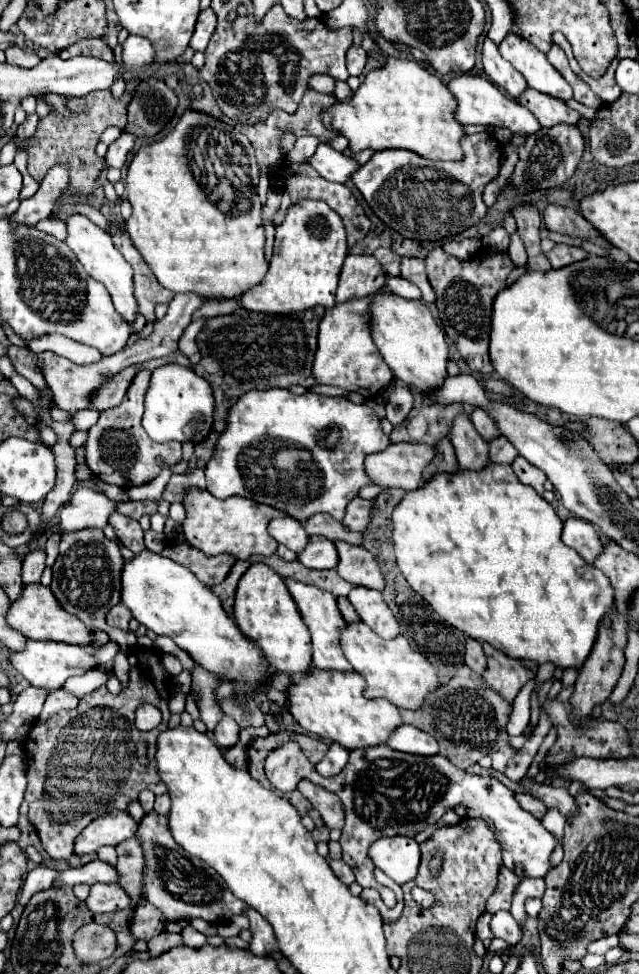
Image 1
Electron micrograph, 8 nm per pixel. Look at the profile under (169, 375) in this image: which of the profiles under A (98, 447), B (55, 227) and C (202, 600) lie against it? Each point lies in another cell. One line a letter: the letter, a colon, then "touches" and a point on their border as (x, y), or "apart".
A: touches (142, 416)
B: apart
C: apart

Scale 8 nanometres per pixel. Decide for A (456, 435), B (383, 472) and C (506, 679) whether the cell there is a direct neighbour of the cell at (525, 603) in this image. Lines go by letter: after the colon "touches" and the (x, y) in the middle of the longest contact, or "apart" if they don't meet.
A: touches (473, 469)
B: touches (416, 488)
C: touches (512, 656)

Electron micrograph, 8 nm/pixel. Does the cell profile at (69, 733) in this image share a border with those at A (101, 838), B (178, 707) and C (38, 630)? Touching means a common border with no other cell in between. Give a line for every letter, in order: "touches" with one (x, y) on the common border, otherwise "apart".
A: touches (90, 823)
B: touches (168, 704)
C: apart

